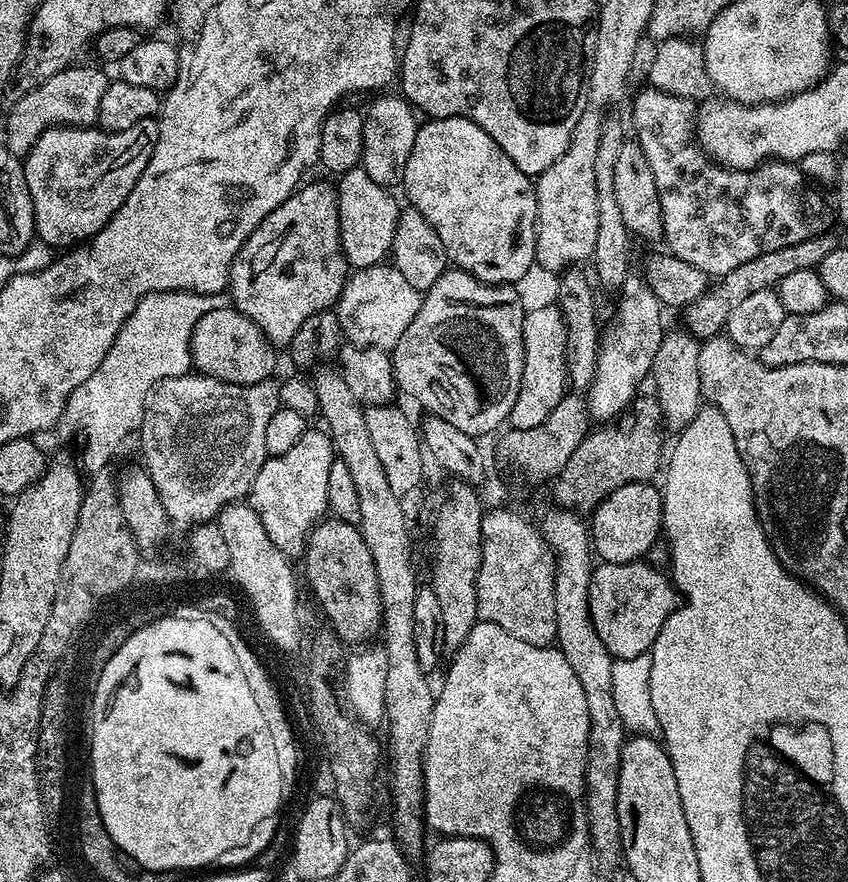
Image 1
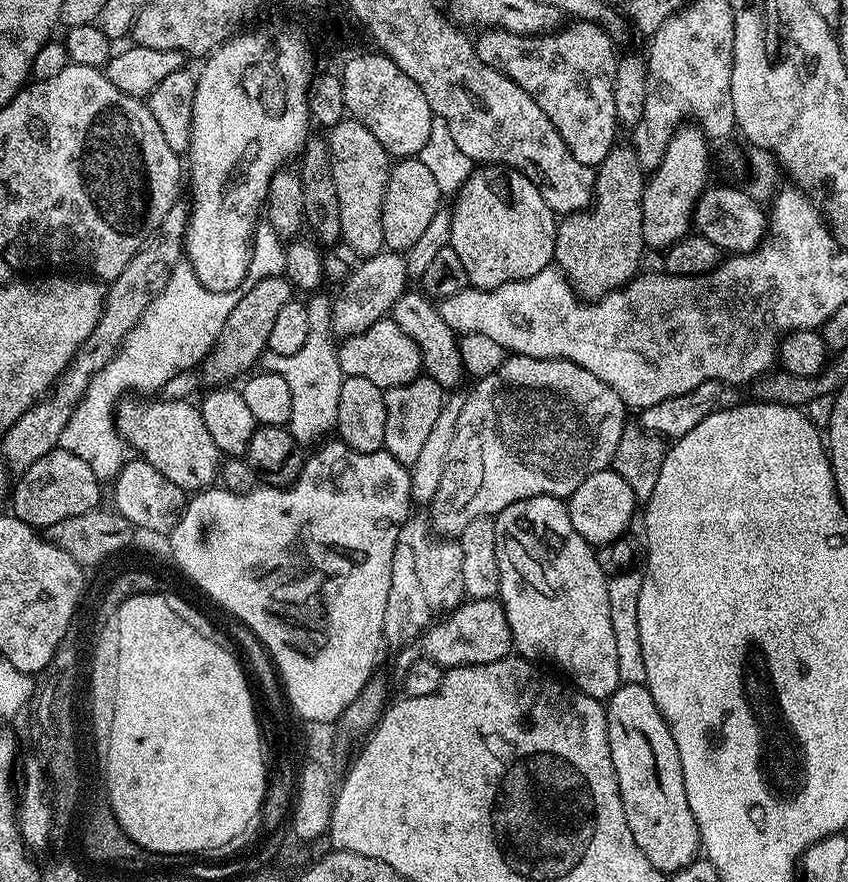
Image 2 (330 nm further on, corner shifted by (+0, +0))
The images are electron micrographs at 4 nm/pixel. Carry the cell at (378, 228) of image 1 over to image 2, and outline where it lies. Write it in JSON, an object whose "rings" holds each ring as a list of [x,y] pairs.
{"rings":[[[400,158],[391,165],[386,182],[386,194],[382,198],[382,238],[385,249],[407,253],[418,237],[426,230],[430,218],[442,207],[442,193],[434,182],[428,167],[417,158]]]}

